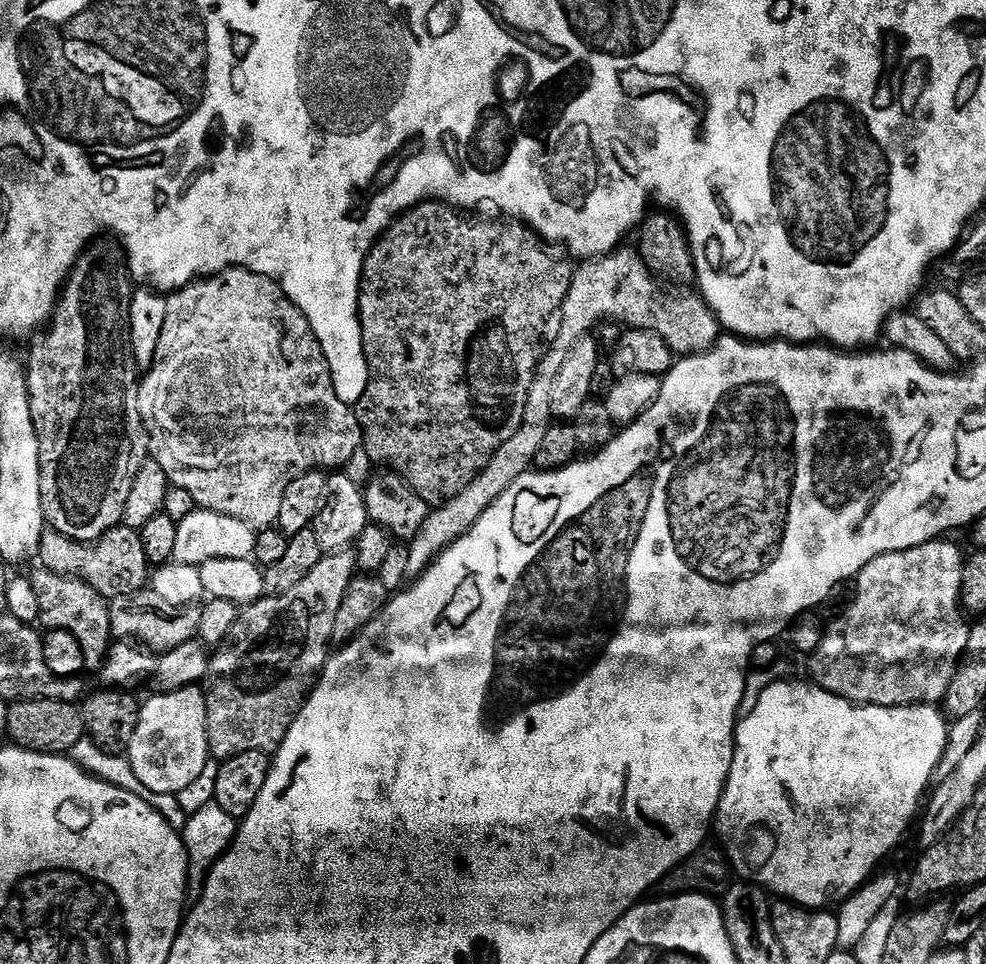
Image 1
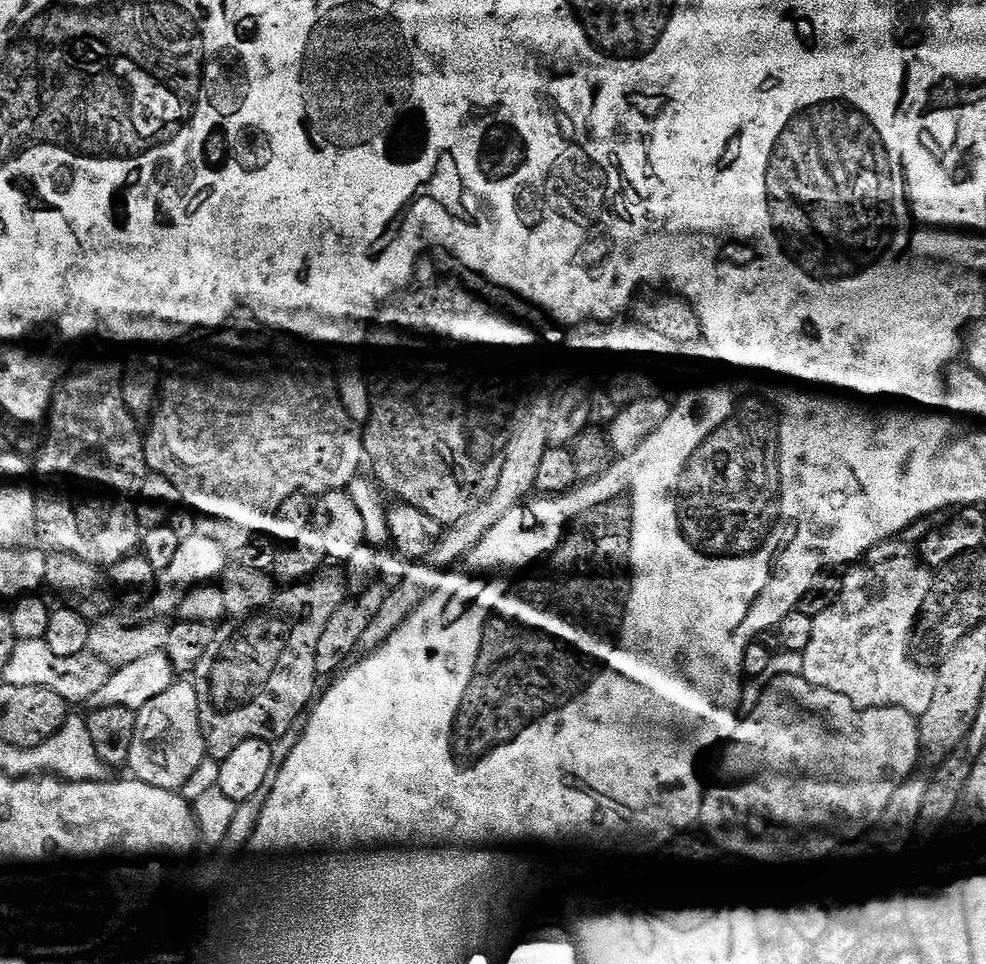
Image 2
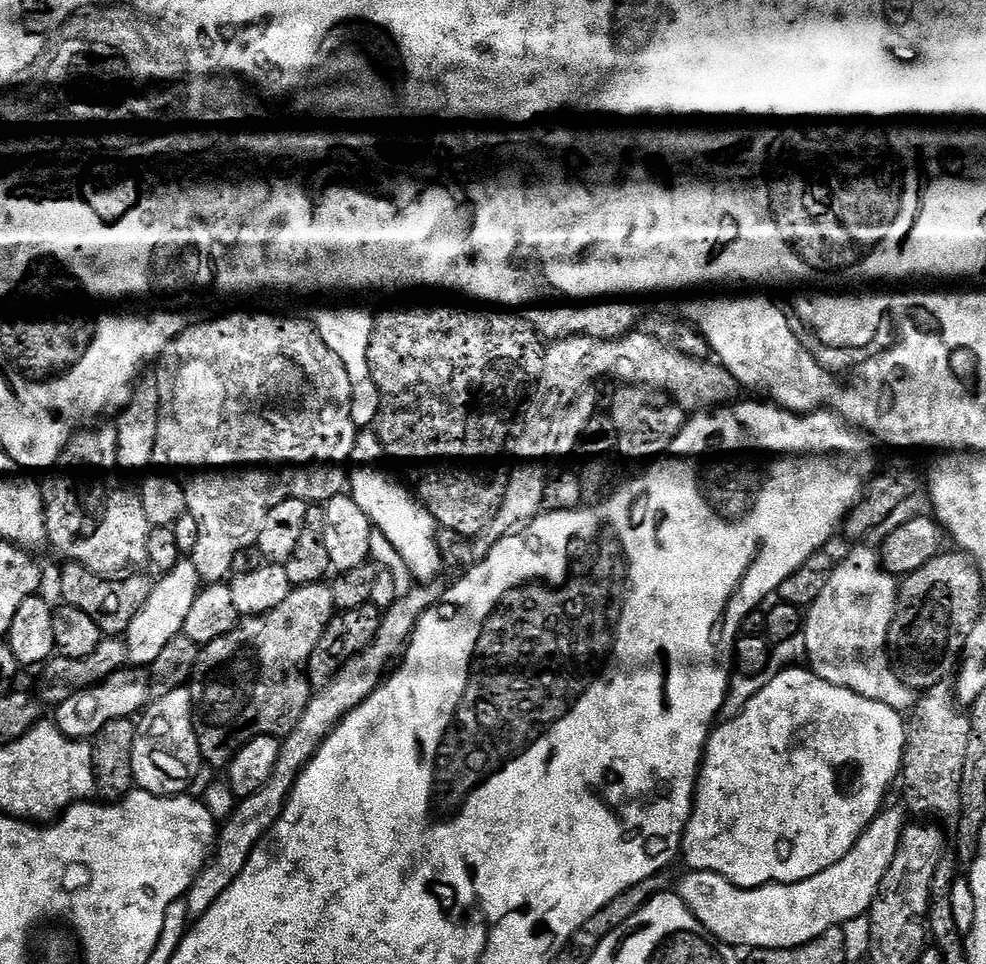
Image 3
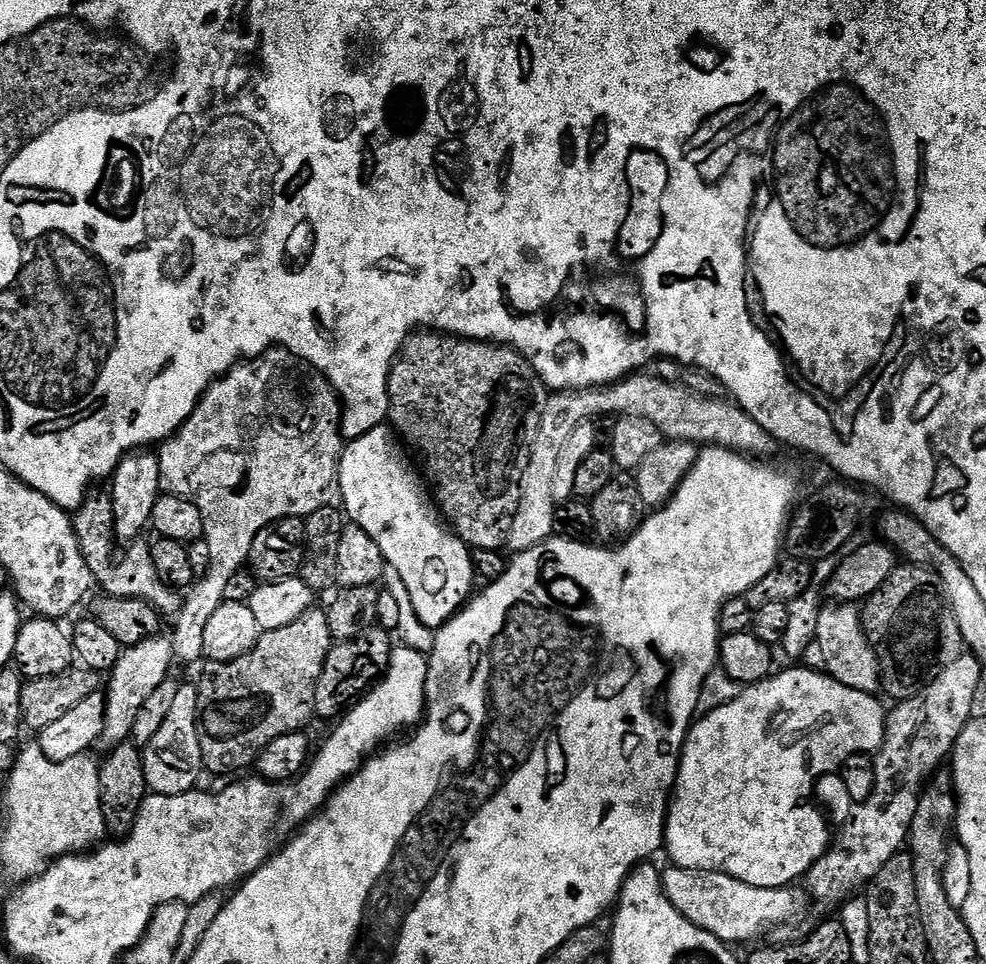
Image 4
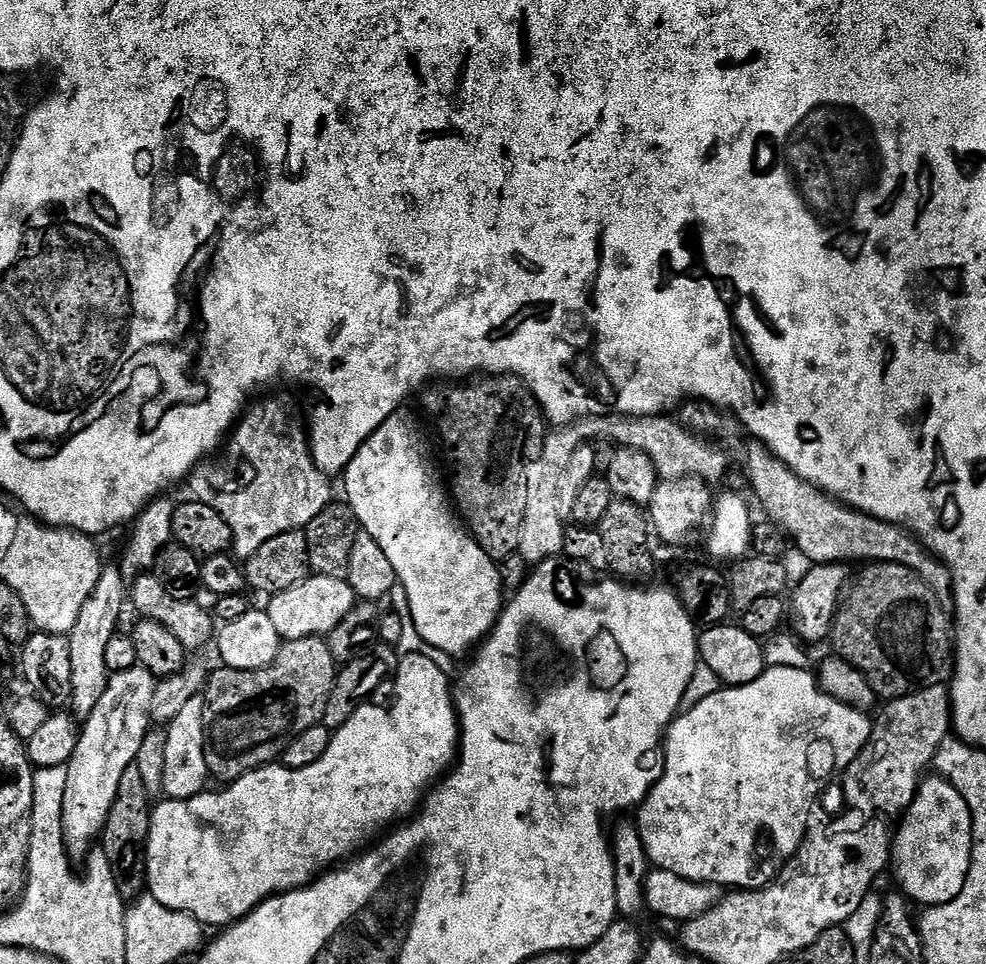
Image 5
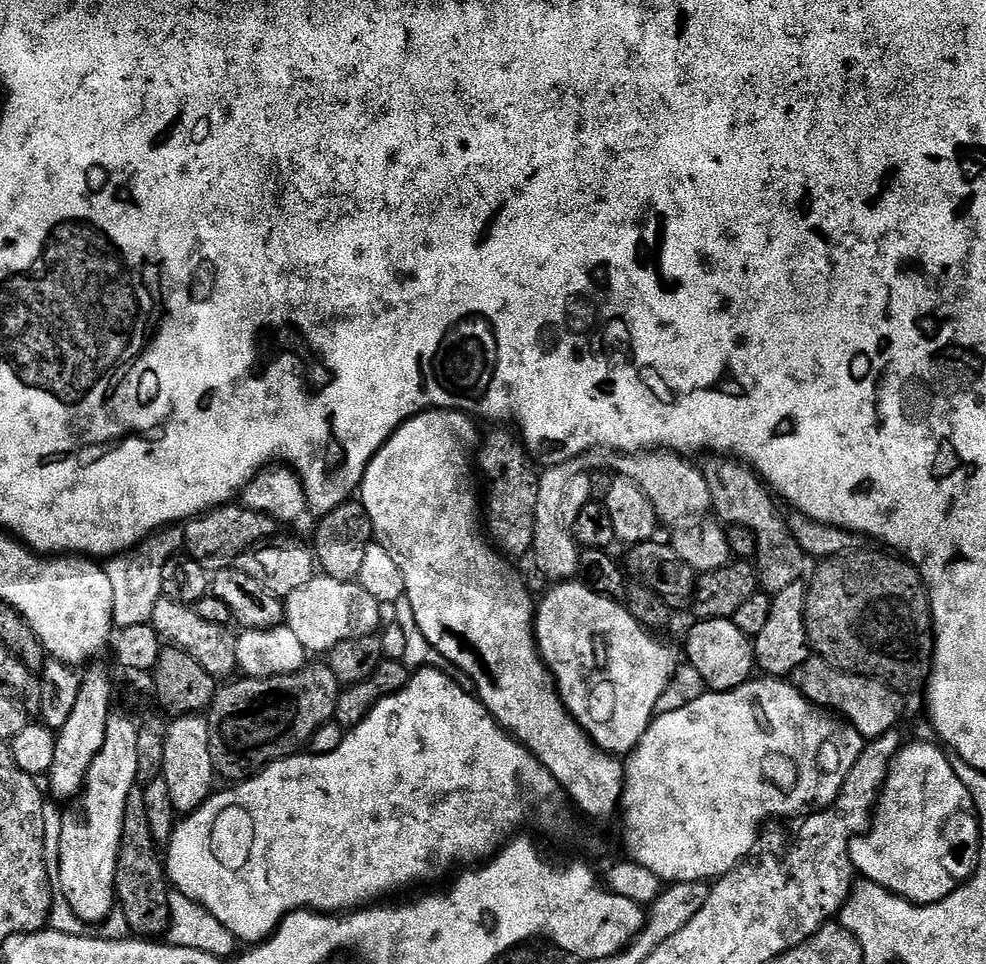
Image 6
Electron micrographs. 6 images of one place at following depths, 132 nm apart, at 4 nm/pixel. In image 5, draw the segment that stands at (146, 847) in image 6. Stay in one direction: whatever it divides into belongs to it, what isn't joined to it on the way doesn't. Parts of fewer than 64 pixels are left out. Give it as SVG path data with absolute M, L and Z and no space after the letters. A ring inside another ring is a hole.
M134 763L128 767L126 774L122 774L122 782L118 782L118 796L110 806L110 814L106 818L102 833L102 847L110 862L110 870L114 870L114 882L118 882L118 890L128 902L135 901L146 888L146 841L150 834L152 810L153 805L150 803L142 774Z

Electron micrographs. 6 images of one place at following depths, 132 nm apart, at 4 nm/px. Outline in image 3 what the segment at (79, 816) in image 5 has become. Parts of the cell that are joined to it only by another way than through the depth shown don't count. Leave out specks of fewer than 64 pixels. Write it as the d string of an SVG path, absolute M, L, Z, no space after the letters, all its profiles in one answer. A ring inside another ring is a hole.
M182 562L160 580L153 585L151 597L147 600L146 606L139 611L134 625L134 633L136 632L134 660L136 656L135 665L140 668L151 667L158 656L165 652L166 646L183 633L186 617L200 593L197 570L190 562Z

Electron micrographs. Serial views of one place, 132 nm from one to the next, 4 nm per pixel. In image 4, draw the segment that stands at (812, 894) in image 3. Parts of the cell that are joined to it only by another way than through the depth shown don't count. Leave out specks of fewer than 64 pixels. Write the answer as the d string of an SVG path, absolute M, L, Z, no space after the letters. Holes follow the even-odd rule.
M668 866L668 869L665 867L662 875L666 898L674 902L682 918L694 922L694 926L732 946L736 946L739 940L752 940L779 924L788 924L804 912L805 893L800 893L796 886L759 888L738 882L738 878L730 878L721 872L686 870L675 866Z

